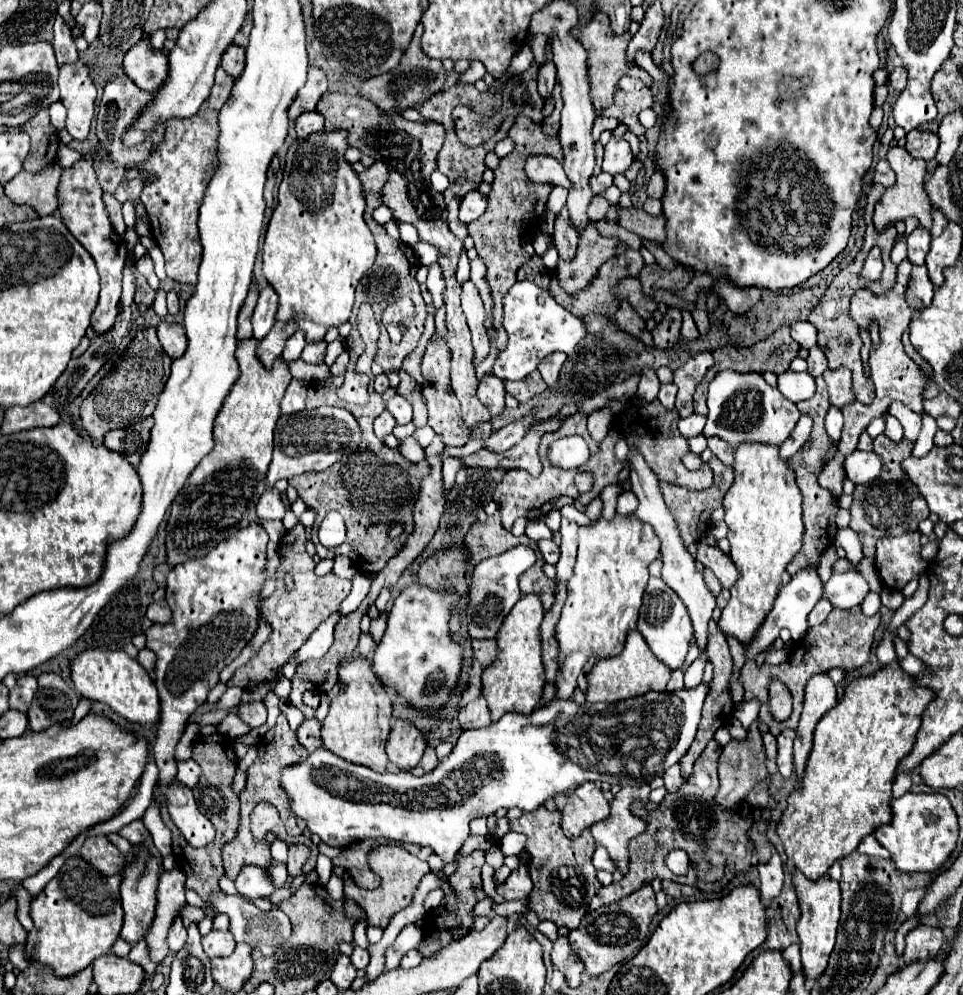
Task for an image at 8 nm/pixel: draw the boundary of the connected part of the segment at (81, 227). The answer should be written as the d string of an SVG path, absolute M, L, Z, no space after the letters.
M78 161L70 169L62 171L60 185L58 185L58 201L60 201L60 213L62 213L62 223L68 227L68 231L84 245L84 249L92 255L96 261L98 273L100 273L100 299L98 305L92 313L90 327L100 335L106 333L114 321L116 321L116 305L122 293L122 267L126 263L126 243L120 235L116 235L108 213L102 203L102 189L96 181L94 167L90 163Z

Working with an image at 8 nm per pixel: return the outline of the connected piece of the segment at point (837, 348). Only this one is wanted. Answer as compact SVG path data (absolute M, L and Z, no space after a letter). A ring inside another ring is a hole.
M872 185L868 197L866 197L866 209L864 209L864 219L866 219L866 233L864 233L864 245L862 249L858 251L858 255L854 257L854 261L850 265L846 265L836 277L834 281L830 283L828 291L824 293L824 297L820 299L820 303L812 309L812 313L808 315L808 321L818 329L818 347L826 353L828 357L828 367L830 369L838 369L840 365L852 369L854 373L854 391L856 391L856 399L860 403L870 403L874 399L874 383L864 377L864 371L862 371L862 359L860 359L860 349L862 349L862 339L858 335L858 325L852 321L850 313L848 313L848 305L850 305L850 295L854 293L854 289L860 287L862 283L862 265L864 265L864 259L868 255L868 251L874 247L874 245L886 245L886 267L892 267L892 273L888 273L886 269L886 279L888 279L888 285L894 283L894 277L896 277L896 269L894 269L894 263L890 261L890 249L894 247L894 239L896 239L896 229L894 227L888 227L888 231L876 231L874 223L872 223L872 211L874 211L874 205L876 201L880 199L884 187L880 185ZM892 263L892 265L890 265ZM850 337L850 341L848 341Z

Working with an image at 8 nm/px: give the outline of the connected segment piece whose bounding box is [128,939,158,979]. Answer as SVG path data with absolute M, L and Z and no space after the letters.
M140 939L138 943L132 945L132 951L130 951L128 959L144 967L144 971L146 971L146 979L152 979L152 977L154 977L158 963L152 963L152 959L148 957L148 945L146 945L146 939Z

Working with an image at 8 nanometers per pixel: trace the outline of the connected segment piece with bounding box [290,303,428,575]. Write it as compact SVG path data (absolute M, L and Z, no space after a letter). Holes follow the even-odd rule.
M362 303L360 305L356 323L363 341L366 341L366 351L356 361L356 371L366 373L366 375L372 378L368 388L370 394L368 405L360 407L360 405L350 405L341 401L336 393L332 392L336 391L336 387L340 385L340 377L330 377L328 381L312 383L310 385L308 408L312 409L322 405L329 405L350 409L354 413L354 417L358 419L360 429L362 429L360 447L358 447L358 451L352 453L352 457L346 457L340 463L334 463L332 467L328 467L324 471L316 471L316 473L312 471L308 475L300 475L300 477L292 479L290 485L298 491L298 495L308 505L308 509L312 509L316 513L316 521L312 525L312 529L314 529L312 531L312 541L316 545L318 557L322 559L322 557L346 555L348 559L352 559L356 563L356 567L370 567L370 569L358 569L358 571L376 575L380 569L384 569L384 565L388 563L388 559L392 559L404 547L408 535L412 533L412 527L414 527L414 521L412 521L412 503L414 503L414 499L418 495L420 481L428 475L428 463L426 461L412 463L412 461L404 459L398 451L386 447L374 435L372 423L384 411L384 401L382 401L382 397L378 393L374 393L373 382L375 376L373 373L370 373L370 363L372 363L372 359L376 355L376 345L372 341L376 341L376 337L380 333L370 303ZM321 394L324 394L324 397L321 397ZM314 399L319 402L314 404ZM330 509L340 511L340 515L344 517L344 523L346 523L346 541L340 547L330 549L332 553L328 553L328 549L324 545L320 545L320 541L318 541L318 525L324 519L326 511L330 511ZM394 521L402 521L406 527L404 527L404 533L398 539L388 539L388 529L392 527Z

